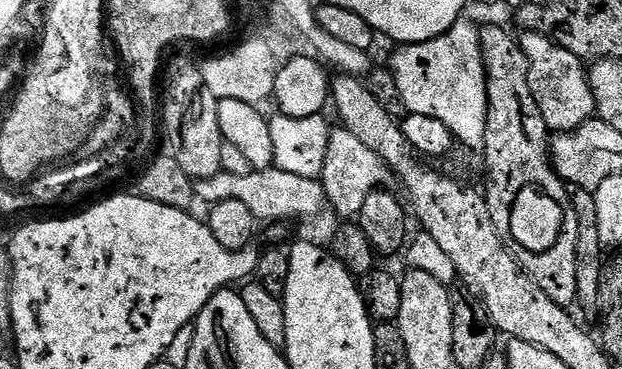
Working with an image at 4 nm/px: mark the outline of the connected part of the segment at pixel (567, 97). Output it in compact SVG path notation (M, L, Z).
M524 32L519 37L519 42L530 66L528 81L534 102L538 102L538 110L542 110L542 118L549 130L556 134L573 132L587 120L593 119L596 116L595 100L585 61L570 54L570 50L558 46L541 32Z

